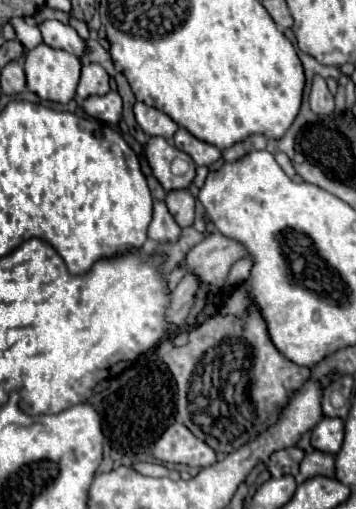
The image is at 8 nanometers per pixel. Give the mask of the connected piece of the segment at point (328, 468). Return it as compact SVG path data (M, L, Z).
M312 451L304 457L304 463L300 463L300 475L302 479L310 477L334 477L334 457L322 451Z

